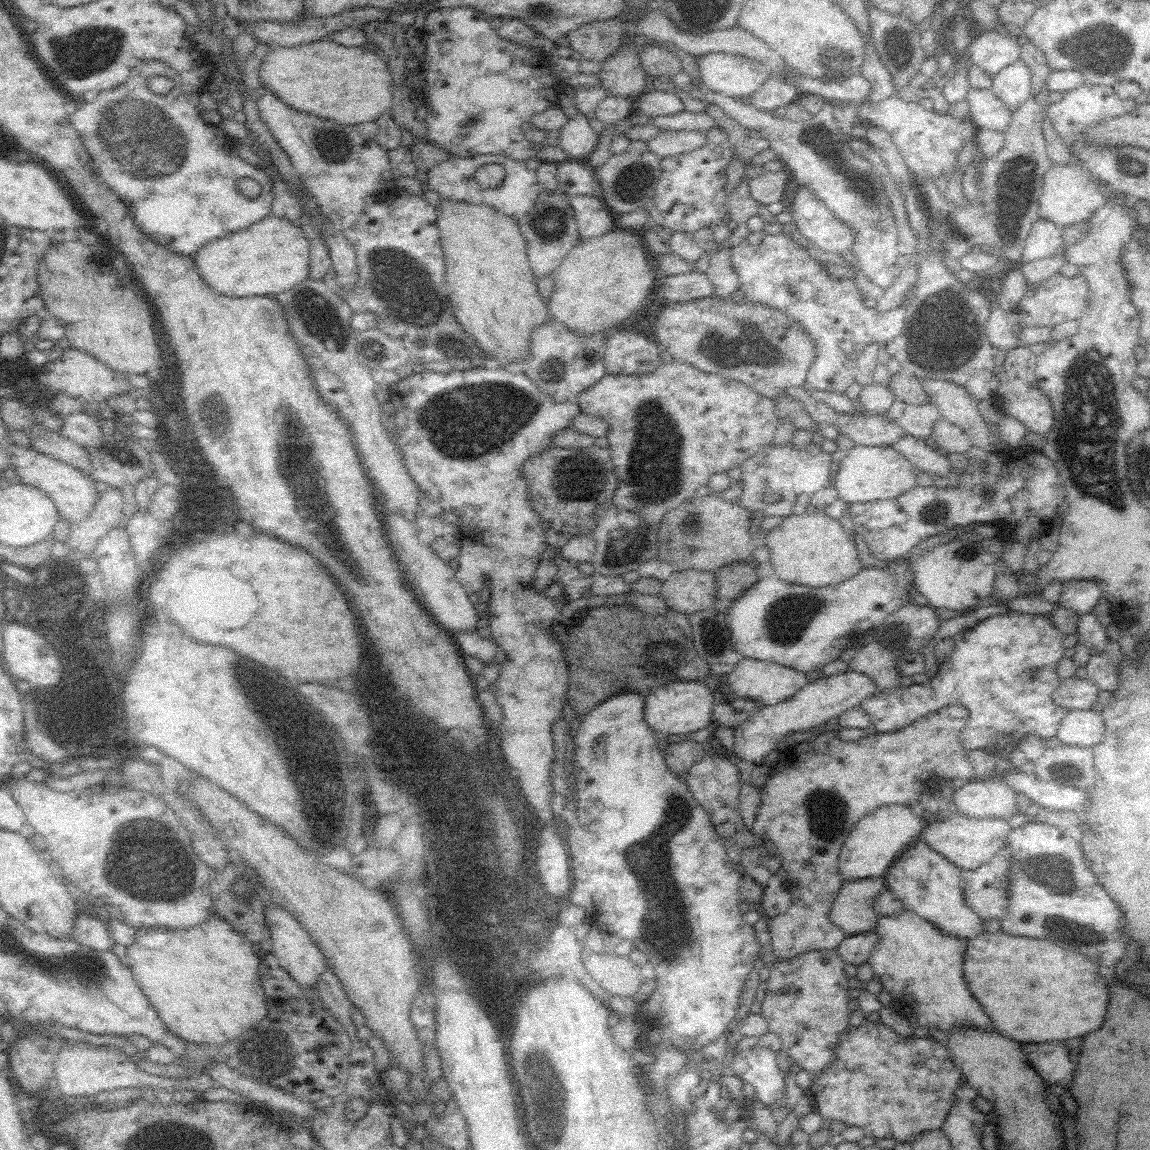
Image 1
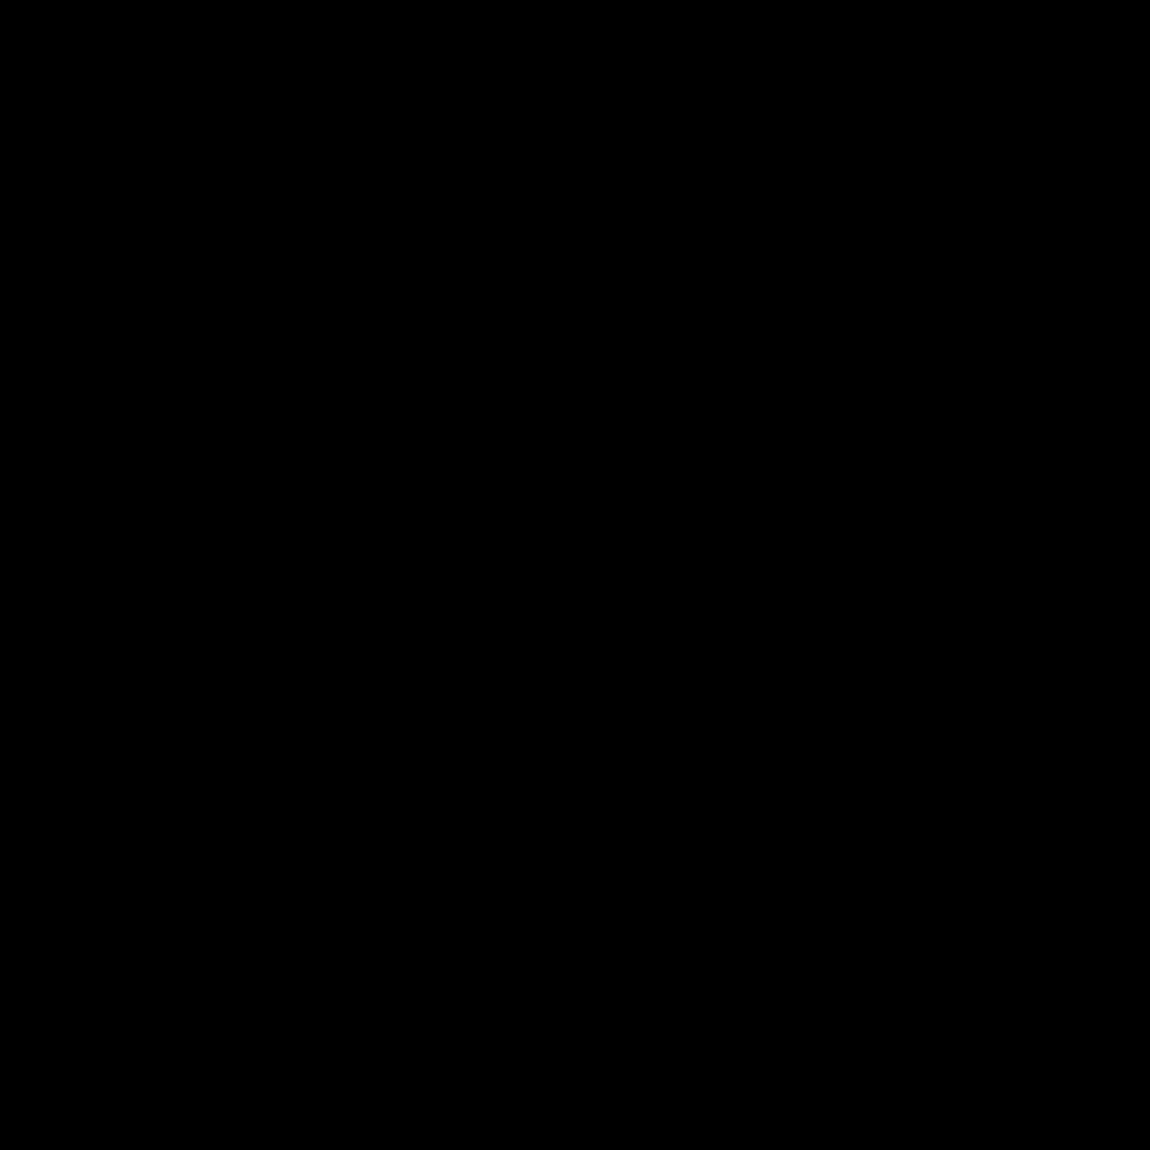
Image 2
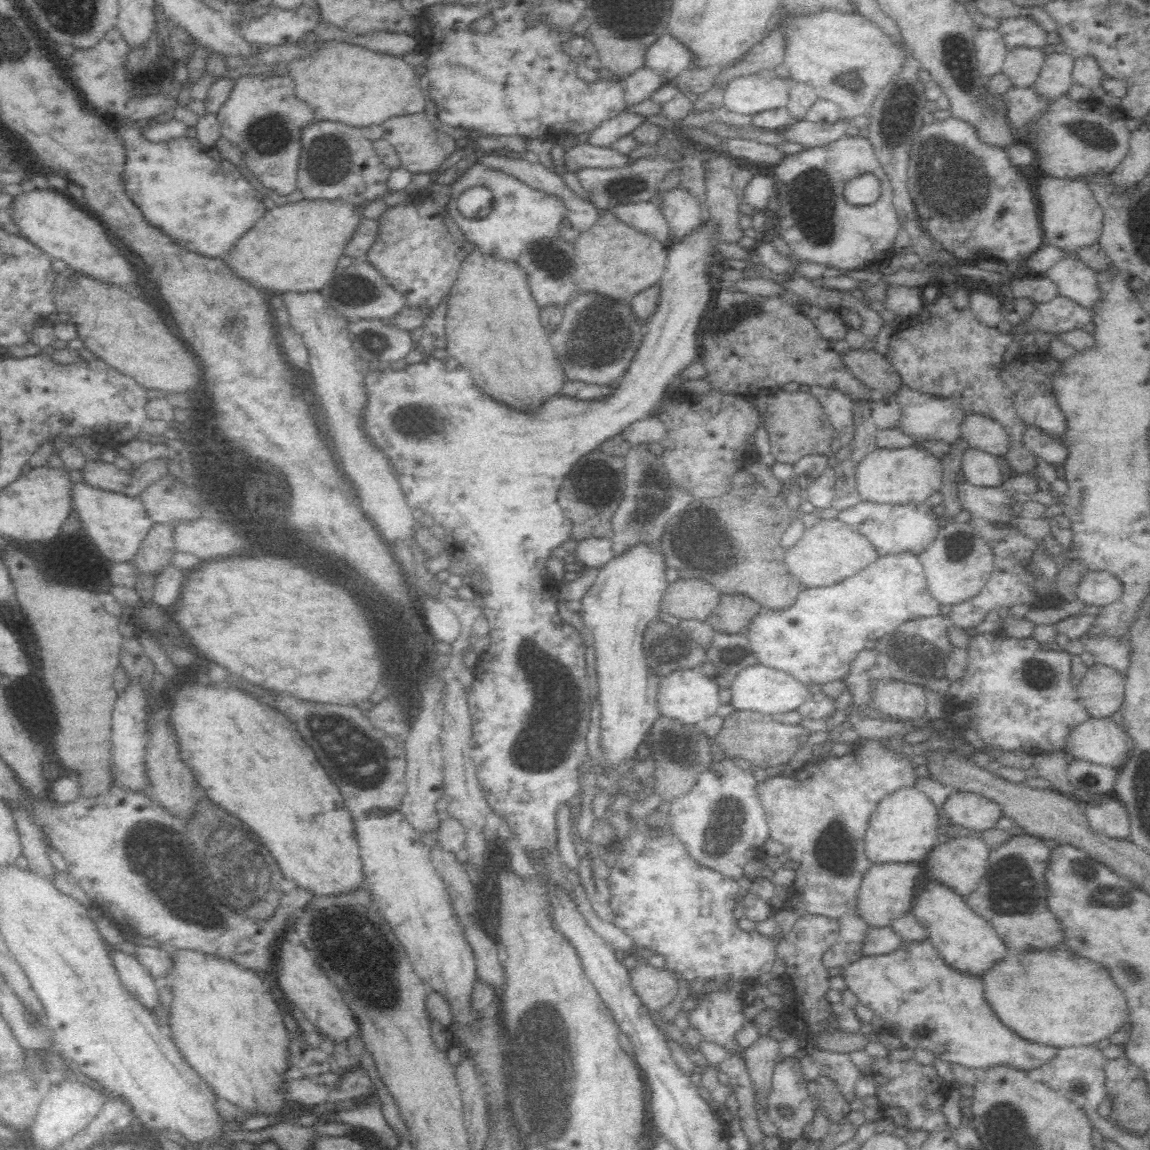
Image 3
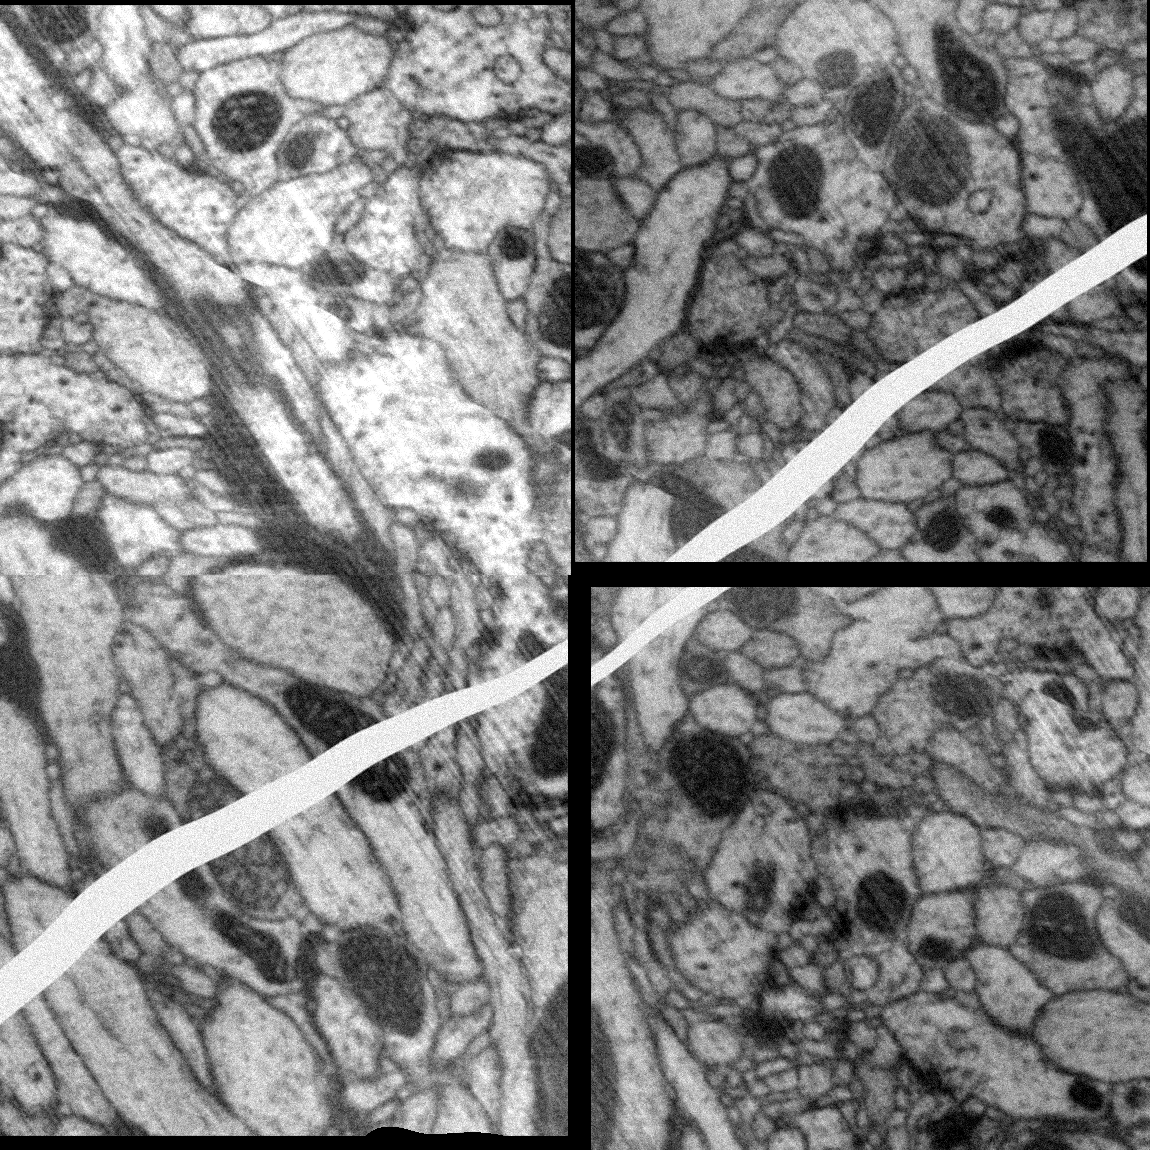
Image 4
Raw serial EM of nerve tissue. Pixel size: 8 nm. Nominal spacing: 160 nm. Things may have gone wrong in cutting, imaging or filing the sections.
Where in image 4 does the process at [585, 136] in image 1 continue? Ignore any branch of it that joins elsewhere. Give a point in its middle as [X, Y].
[613, 138]

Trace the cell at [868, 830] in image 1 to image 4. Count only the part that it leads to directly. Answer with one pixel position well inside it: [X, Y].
[948, 856]

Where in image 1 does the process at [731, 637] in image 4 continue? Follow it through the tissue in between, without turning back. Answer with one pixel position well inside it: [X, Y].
[686, 592]

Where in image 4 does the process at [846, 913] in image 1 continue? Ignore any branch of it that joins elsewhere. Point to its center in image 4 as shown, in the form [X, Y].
[941, 926]

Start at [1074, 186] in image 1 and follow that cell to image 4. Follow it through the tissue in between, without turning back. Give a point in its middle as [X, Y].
[1050, 188]

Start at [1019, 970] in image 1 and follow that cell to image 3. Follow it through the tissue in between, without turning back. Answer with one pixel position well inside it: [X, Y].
[1054, 999]

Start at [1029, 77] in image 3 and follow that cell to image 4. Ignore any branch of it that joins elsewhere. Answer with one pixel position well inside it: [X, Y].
[999, 19]

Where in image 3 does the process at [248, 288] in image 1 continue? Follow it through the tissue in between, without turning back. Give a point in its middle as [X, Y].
[293, 249]

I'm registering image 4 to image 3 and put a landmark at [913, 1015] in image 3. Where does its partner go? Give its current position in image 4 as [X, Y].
[954, 1051]

